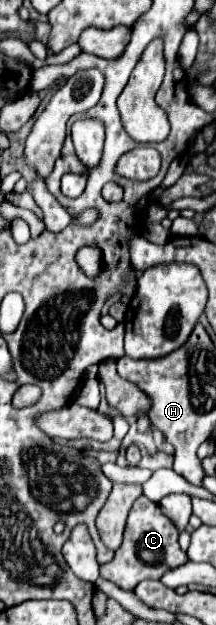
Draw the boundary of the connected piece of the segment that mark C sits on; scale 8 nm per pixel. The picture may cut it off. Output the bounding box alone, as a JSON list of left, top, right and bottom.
[100,496,188,590]

